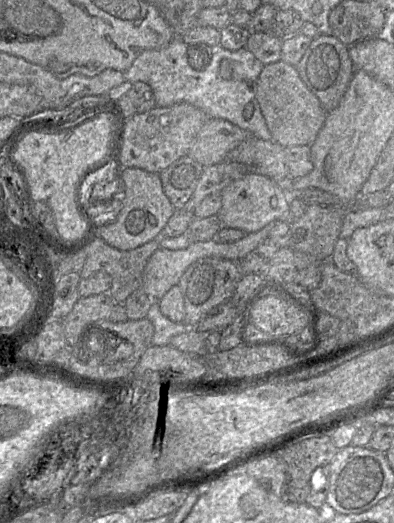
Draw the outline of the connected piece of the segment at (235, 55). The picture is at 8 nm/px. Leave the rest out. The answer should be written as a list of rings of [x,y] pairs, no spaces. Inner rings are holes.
[[[175,37],[163,48],[143,51],[124,72],[125,80],[131,83],[147,83],[153,91],[156,107],[169,107],[186,102],[204,111],[210,118],[227,120],[246,130],[252,137],[272,141],[272,135],[256,99],[257,79],[264,64],[246,47],[230,51],[219,45],[212,48],[210,64],[204,70],[196,70],[188,62],[188,46],[179,37]]]

